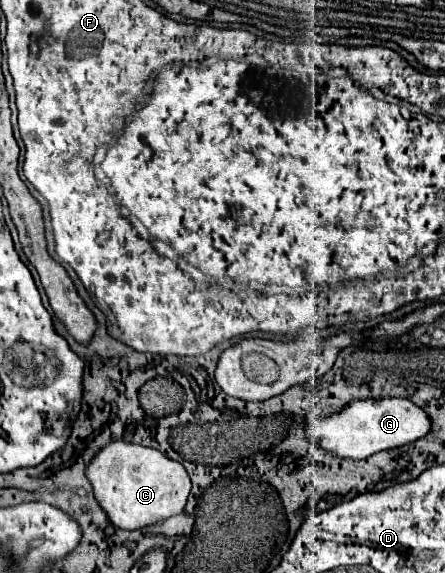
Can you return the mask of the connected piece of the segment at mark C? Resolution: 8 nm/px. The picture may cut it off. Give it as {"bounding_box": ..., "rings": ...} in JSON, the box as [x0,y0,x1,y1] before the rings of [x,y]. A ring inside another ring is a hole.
{"bounding_box":[85,441,191,531],"rings":[[[125,441],[107,443],[91,459],[85,473],[99,507],[107,513],[107,519],[125,531],[143,529],[181,513],[191,491],[189,475],[179,461],[165,457],[153,447]]]}

